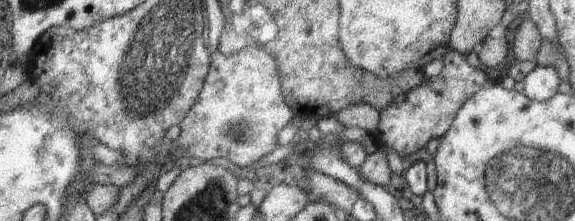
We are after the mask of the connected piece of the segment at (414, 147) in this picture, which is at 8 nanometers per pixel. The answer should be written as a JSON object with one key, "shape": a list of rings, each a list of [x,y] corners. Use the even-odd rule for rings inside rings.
{"shape":[[[454,50],[449,51],[443,58],[443,69],[438,76],[427,78],[424,84],[406,94],[398,94],[395,101],[381,111],[382,122],[378,128],[381,134],[381,150],[386,153],[396,151],[398,156],[405,159],[424,148],[430,140],[444,138],[466,99],[474,96],[488,83],[484,73],[472,67],[466,61],[465,55]]]}

